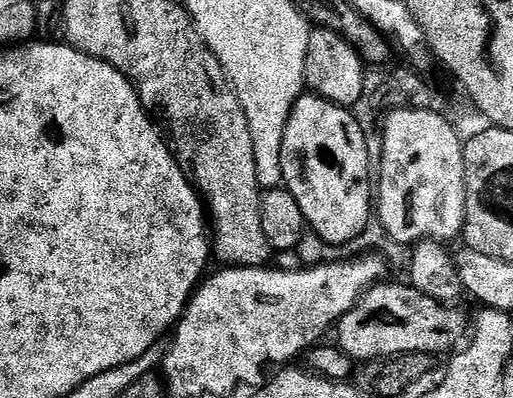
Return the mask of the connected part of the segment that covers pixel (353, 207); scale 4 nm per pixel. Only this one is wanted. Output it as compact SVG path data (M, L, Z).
M305 92L291 108L287 132L283 132L284 189L299 200L308 229L333 248L343 248L358 238L375 210L365 131L352 109Z

